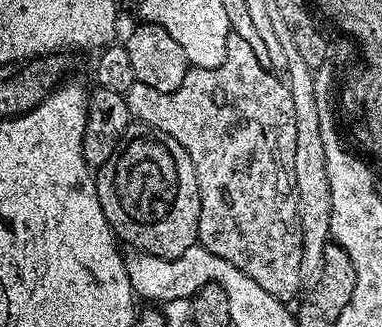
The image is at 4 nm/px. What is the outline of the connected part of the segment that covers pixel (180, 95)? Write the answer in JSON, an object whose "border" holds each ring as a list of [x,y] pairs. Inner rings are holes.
{"border":[[[229,31],[228,41],[226,42],[226,58],[222,62],[222,66],[217,68],[189,67],[182,86],[178,86],[178,90],[173,92],[150,90],[150,86],[146,86],[136,80],[130,86],[130,90],[126,90],[122,95],[128,107],[128,115],[133,121],[141,120],[144,126],[149,129],[170,134],[182,145],[186,150],[186,154],[190,154],[190,162],[194,162],[194,170],[198,178],[198,194],[200,195],[200,213],[198,214],[199,247],[210,250],[210,254],[218,254],[218,258],[226,258],[226,262],[238,266],[238,270],[242,270],[246,274],[250,274],[250,278],[254,278],[254,282],[258,282],[258,286],[262,286],[262,290],[270,290],[270,294],[274,294],[278,299],[288,302],[291,301],[291,296],[296,291],[301,291],[302,288],[300,283],[302,230],[300,229],[300,217],[296,214],[296,193],[294,191],[296,183],[294,178],[294,102],[287,83],[281,77],[279,80],[275,75],[279,76],[275,71],[266,67],[265,61],[259,55],[256,55],[249,42],[240,38],[238,34]]]}

